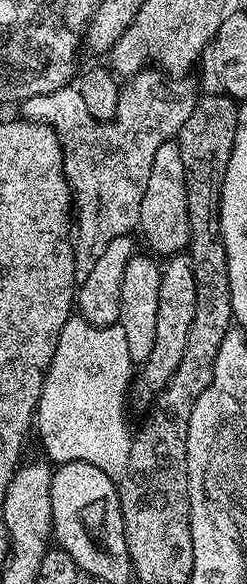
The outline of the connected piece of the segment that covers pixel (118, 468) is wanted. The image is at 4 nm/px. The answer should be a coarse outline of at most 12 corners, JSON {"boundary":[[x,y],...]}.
{"boundary":[[72,316],[34,425],[52,463],[129,464],[125,328]]}

